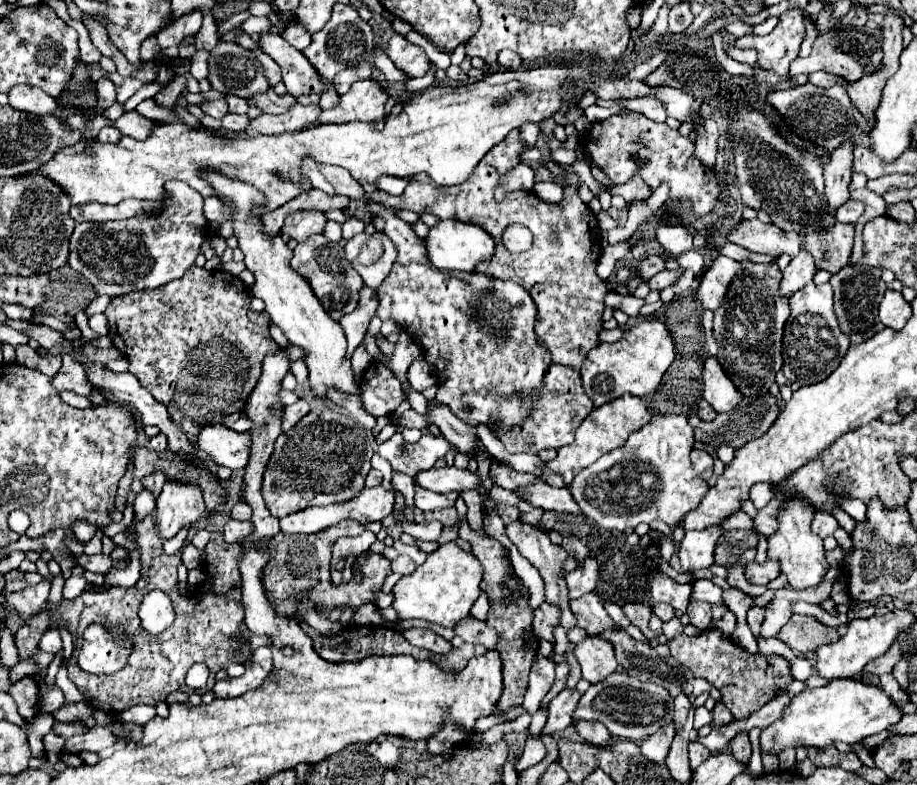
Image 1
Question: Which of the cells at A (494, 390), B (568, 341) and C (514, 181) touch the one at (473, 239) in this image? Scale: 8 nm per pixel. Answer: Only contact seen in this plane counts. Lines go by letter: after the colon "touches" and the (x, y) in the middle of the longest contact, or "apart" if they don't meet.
A: touches (438, 268)
B: touches (483, 230)
C: apart

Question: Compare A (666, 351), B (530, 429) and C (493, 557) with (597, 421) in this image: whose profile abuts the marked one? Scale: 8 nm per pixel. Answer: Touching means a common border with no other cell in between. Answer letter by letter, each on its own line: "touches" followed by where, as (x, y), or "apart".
A: touches (621, 396)
B: touches (575, 430)
C: apart

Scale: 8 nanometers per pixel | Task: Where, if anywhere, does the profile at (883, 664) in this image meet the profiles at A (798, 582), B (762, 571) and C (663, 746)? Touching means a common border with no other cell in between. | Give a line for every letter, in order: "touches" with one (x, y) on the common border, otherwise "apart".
A: apart
B: apart
C: apart

